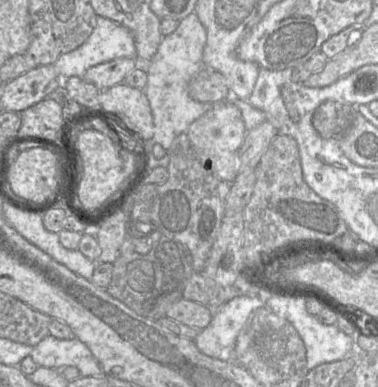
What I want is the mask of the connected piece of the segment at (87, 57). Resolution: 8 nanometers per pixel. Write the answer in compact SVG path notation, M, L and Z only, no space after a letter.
M98 16L96 26L89 38L75 50L61 54L53 66L58 76L66 80L73 76L82 77L89 68L122 57L136 58L136 47L132 33L119 23Z

